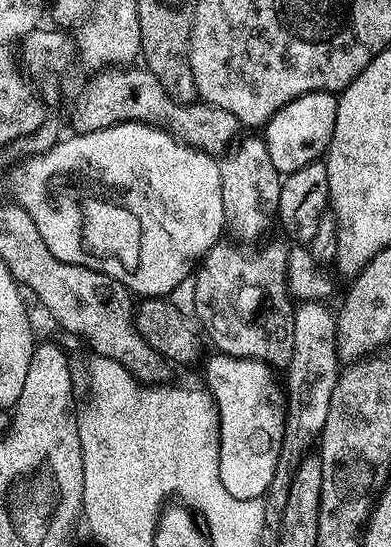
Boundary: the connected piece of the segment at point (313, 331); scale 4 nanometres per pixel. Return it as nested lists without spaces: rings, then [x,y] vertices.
[[[321,300],[301,302],[294,311],[292,327],[292,359],[284,367],[284,390],[286,396],[286,422],[284,423],[283,443],[280,445],[279,458],[276,460],[275,474],[264,500],[269,512],[280,515],[284,503],[288,503],[288,487],[292,487],[292,475],[296,467],[315,448],[321,438],[324,419],[328,419],[328,403],[332,403],[332,387],[336,387],[340,362],[336,347],[335,314],[330,313],[329,304]]]

